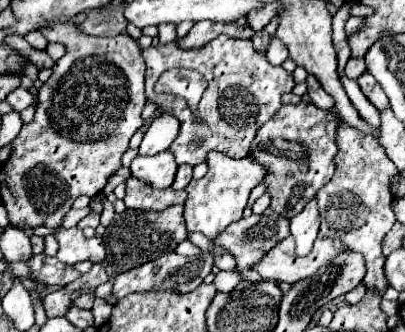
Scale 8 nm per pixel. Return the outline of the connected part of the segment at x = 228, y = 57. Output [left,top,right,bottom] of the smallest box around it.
[143,36,295,166]

